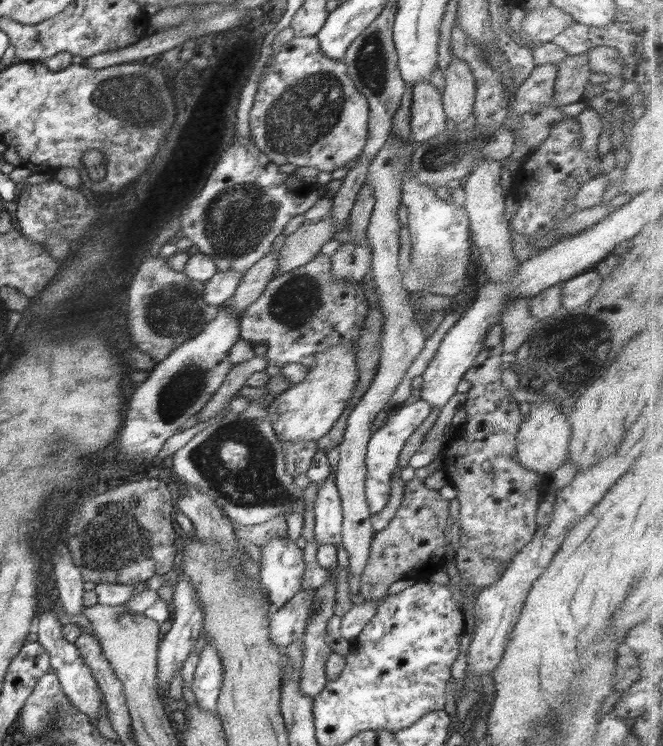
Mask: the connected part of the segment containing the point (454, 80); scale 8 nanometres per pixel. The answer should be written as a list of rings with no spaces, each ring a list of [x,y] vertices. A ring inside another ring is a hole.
[[[452,55],[448,70],[444,71],[446,82],[441,99],[446,117],[457,125],[462,124],[473,113],[477,88],[470,67],[464,60]]]

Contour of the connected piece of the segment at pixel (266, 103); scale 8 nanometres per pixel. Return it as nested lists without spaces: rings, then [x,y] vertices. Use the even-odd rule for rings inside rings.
[[[302,36],[294,37],[290,42],[284,44],[279,50],[279,54],[276,54],[272,61],[272,65],[268,67],[268,73],[264,77],[264,81],[259,84],[257,88],[252,109],[249,115],[249,126],[251,129],[251,138],[256,148],[263,152],[270,162],[274,164],[295,164],[296,166],[313,166],[318,168],[322,172],[331,172],[336,168],[342,168],[348,164],[348,162],[356,161],[362,149],[365,147],[368,138],[368,120],[369,120],[369,106],[366,97],[358,92],[353,80],[348,76],[347,66],[344,60],[336,61],[330,59],[320,52],[320,43],[316,36]]]

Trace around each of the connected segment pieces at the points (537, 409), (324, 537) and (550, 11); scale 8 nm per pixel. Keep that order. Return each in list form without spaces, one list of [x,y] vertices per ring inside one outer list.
[[[540,401],[540,404],[533,404],[529,410],[529,416],[522,421],[515,439],[516,458],[526,470],[532,470],[532,472],[548,477],[549,474],[563,466],[567,460],[571,426],[566,413],[560,408],[560,403]]]
[[[332,468],[330,476],[318,483],[318,494],[314,506],[316,526],[314,539],[319,547],[321,544],[341,543],[341,531],[343,526],[342,500],[336,487],[336,468]]]
[[[551,5],[542,10],[527,10],[521,22],[521,32],[529,36],[532,42],[544,44],[552,42],[557,34],[574,22],[572,16]]]

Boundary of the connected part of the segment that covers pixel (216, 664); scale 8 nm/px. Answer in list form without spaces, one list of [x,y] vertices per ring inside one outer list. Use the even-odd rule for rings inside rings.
[[[207,642],[199,655],[199,661],[192,680],[192,692],[199,708],[216,712],[217,700],[223,681],[223,666],[216,647]]]

